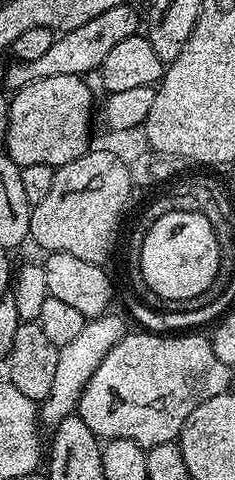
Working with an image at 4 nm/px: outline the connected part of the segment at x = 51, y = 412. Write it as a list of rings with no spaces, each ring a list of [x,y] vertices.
[[[105,313],[96,318],[89,318],[82,333],[78,333],[78,337],[70,341],[70,345],[59,348],[50,393],[47,393],[38,407],[38,422],[41,428],[54,429],[67,415],[77,410],[82,393],[90,377],[94,375],[94,369],[98,369],[98,365],[102,363],[102,357],[106,357],[106,353],[110,353],[110,349],[114,349],[114,345],[118,345],[118,341],[122,341],[124,336],[129,334],[130,327],[127,321],[120,315],[112,314]]]

